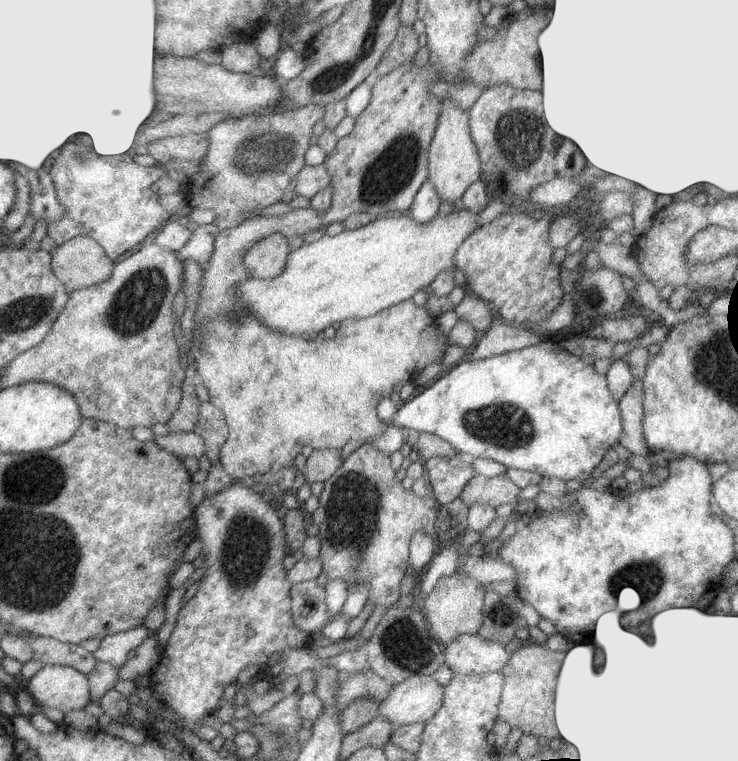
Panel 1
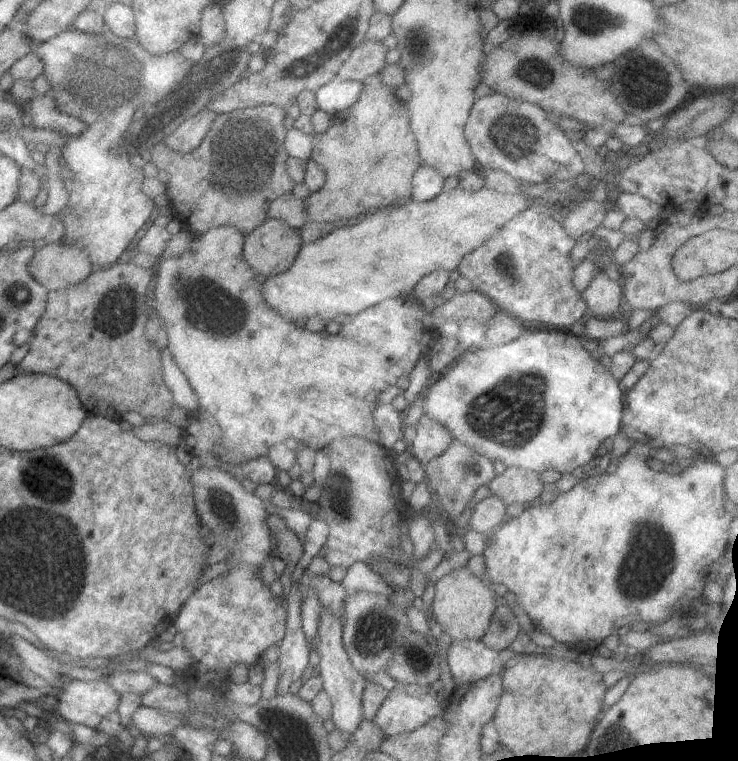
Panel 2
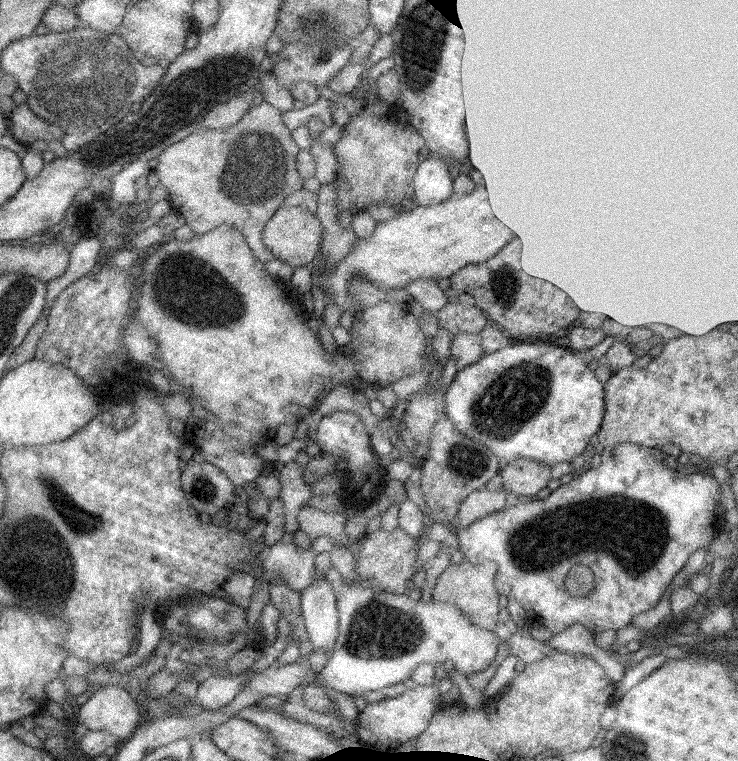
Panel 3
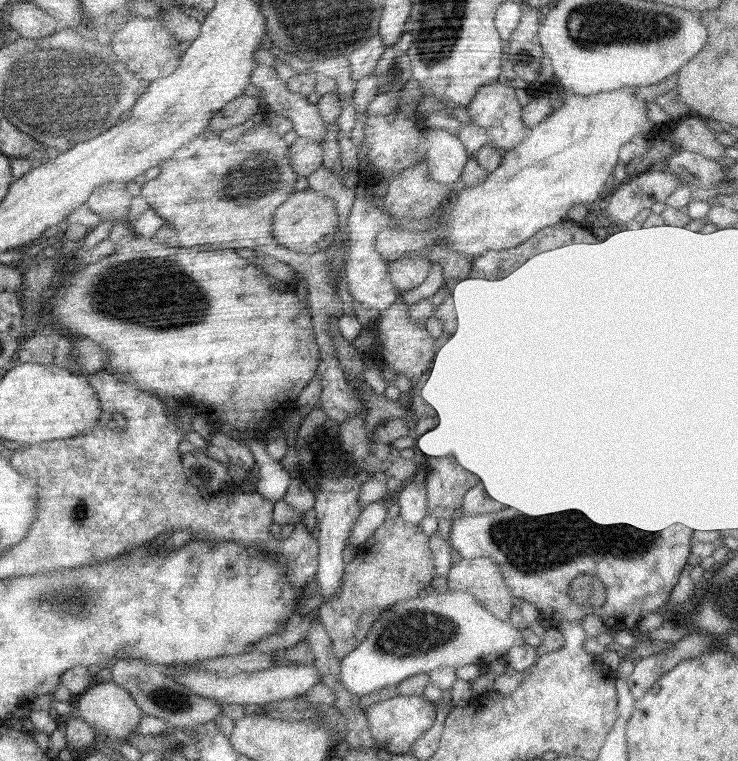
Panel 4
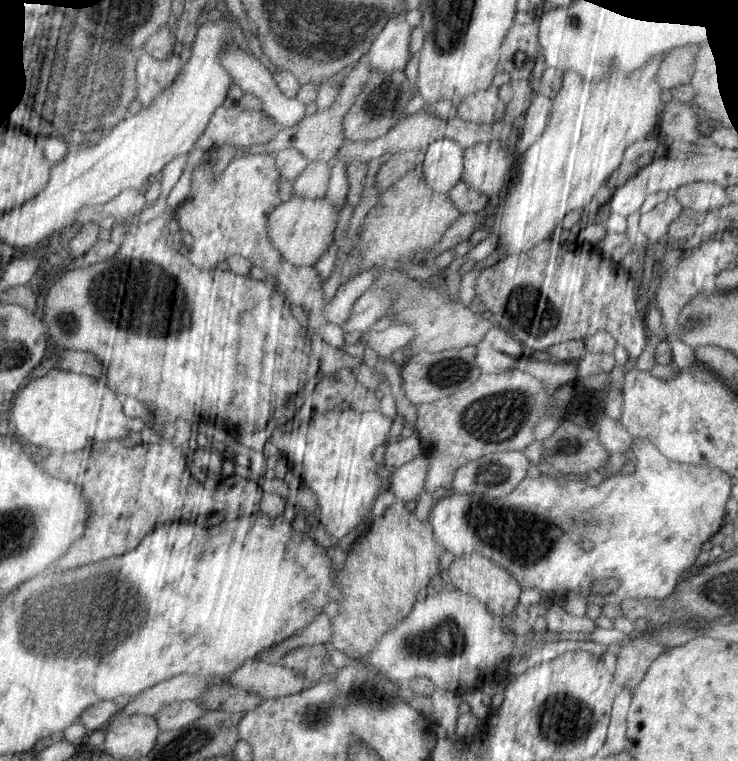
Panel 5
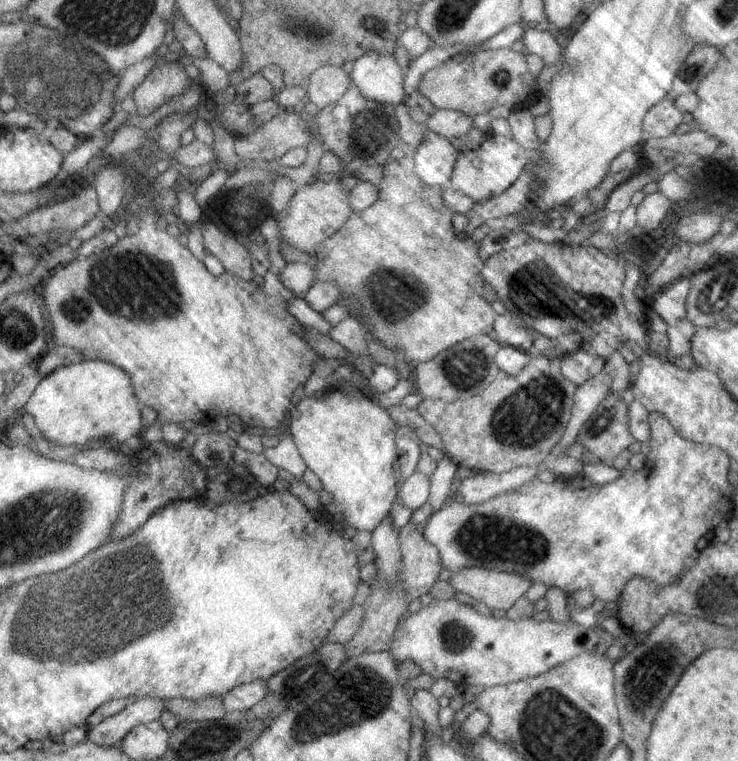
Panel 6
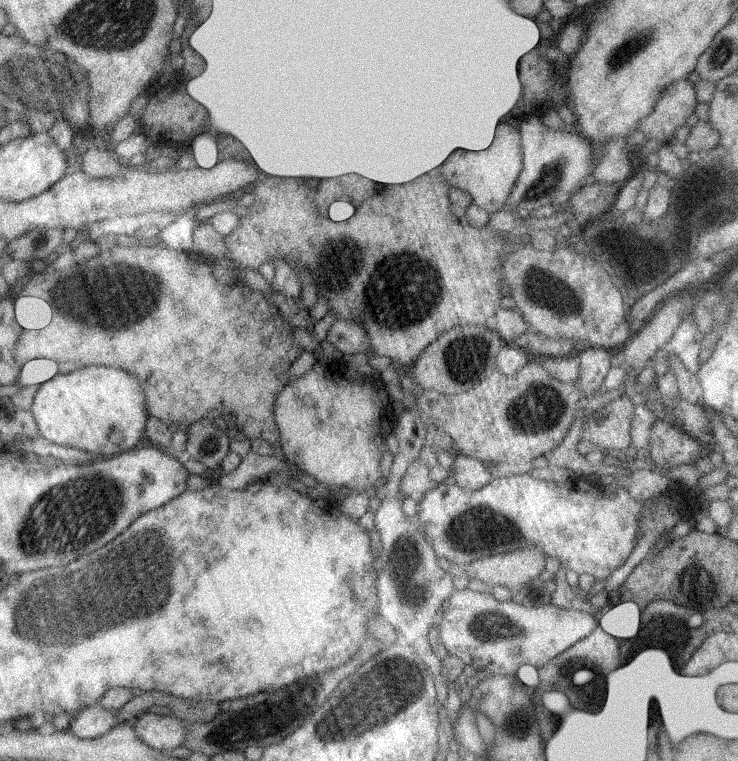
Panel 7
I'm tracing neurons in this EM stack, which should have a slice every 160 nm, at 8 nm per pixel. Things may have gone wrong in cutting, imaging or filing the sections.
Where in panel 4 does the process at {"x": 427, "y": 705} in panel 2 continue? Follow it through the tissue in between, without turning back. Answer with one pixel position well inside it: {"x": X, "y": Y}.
{"x": 396, "y": 723}

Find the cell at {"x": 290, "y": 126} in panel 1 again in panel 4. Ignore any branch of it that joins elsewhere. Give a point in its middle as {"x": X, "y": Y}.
{"x": 221, "y": 193}

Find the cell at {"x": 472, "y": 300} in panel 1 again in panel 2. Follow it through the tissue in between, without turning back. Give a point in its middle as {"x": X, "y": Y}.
{"x": 474, "y": 305}

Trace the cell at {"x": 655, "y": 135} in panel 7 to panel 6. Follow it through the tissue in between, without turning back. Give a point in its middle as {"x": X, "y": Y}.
{"x": 662, "y": 119}

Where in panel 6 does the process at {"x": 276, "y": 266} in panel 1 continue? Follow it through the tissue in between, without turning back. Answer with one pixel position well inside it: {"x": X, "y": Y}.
{"x": 318, "y": 208}

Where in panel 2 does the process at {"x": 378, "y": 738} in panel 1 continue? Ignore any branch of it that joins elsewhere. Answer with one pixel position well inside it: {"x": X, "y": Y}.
{"x": 366, "y": 738}

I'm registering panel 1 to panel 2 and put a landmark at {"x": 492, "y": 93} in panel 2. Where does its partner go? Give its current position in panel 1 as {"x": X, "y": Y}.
{"x": 501, "y": 85}

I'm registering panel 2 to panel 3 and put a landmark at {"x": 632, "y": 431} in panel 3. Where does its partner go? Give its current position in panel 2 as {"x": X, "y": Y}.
{"x": 644, "y": 431}

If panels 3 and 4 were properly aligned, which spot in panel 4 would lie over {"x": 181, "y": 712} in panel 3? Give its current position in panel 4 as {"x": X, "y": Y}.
{"x": 181, "y": 707}

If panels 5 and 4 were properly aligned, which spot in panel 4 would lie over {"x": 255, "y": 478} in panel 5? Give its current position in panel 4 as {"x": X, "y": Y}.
{"x": 249, "y": 475}

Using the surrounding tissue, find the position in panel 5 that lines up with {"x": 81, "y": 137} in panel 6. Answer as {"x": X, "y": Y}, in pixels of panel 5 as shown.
{"x": 80, "y": 141}

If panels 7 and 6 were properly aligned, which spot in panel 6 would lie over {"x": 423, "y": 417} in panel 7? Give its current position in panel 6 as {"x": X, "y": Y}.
{"x": 429, "y": 425}

